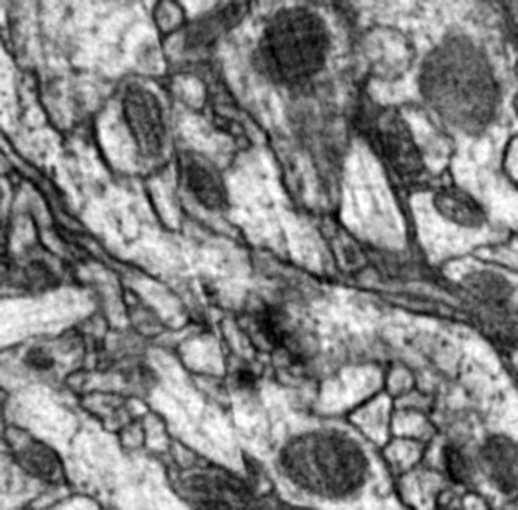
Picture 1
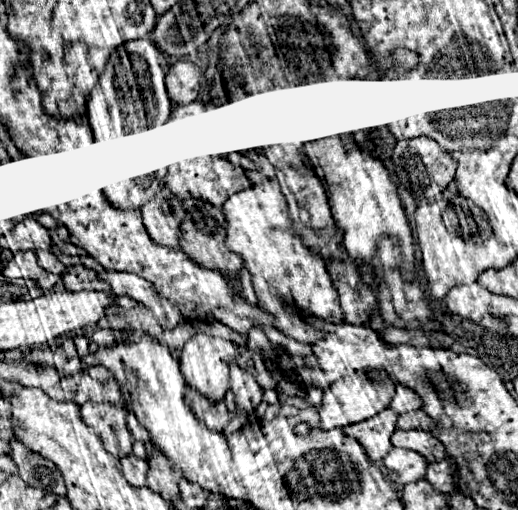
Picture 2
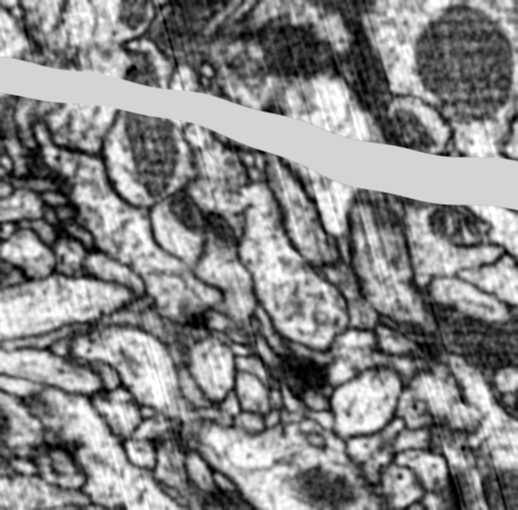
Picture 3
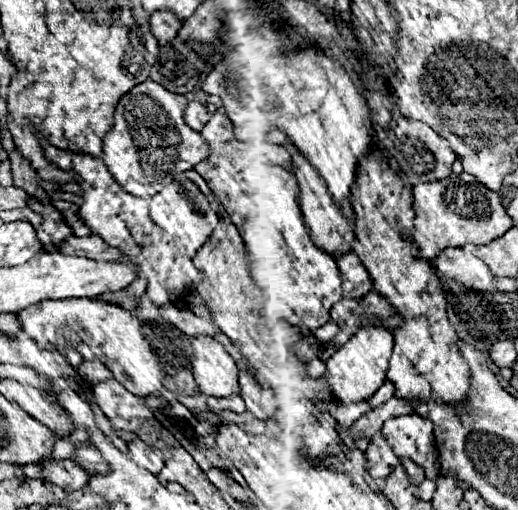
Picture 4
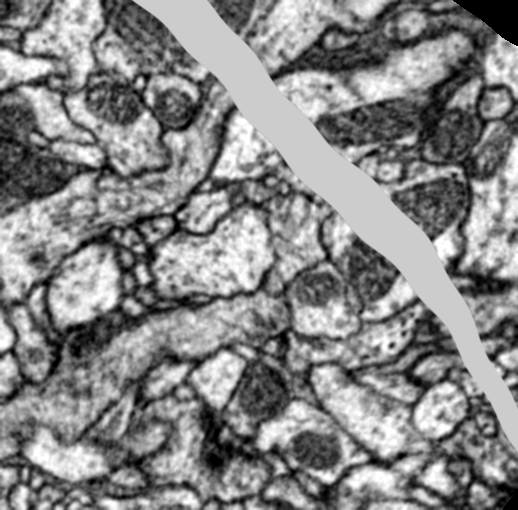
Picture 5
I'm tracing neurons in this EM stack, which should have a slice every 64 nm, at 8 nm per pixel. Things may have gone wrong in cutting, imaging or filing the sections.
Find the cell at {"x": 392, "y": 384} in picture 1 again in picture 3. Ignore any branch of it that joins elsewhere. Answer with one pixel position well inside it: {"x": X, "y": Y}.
{"x": 436, "y": 397}

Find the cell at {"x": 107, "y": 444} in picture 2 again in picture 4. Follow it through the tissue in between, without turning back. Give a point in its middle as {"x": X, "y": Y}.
{"x": 124, "y": 409}

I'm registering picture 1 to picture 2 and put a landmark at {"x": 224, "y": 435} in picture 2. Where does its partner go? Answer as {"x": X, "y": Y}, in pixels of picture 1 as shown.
{"x": 226, "y": 413}

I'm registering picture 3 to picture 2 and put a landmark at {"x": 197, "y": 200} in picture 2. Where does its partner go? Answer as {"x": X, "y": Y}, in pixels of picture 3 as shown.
{"x": 210, "y": 204}

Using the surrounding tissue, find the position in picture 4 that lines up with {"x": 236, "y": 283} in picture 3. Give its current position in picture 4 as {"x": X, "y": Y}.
{"x": 235, "y": 265}

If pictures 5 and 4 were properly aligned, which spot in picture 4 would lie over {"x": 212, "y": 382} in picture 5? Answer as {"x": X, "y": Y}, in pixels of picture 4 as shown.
{"x": 223, "y": 387}

